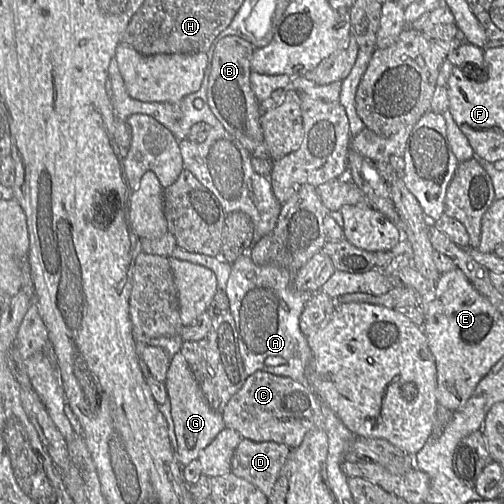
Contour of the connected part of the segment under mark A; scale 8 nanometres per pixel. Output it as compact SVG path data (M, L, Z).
M248 254L240 256L230 272L224 292L229 300L228 312L231 314L237 332L238 351L247 375L258 371L276 376L287 377L303 386L308 386L307 370L312 352L307 338L300 329L300 316L307 296L311 293L300 293L293 287L295 274L276 265L259 266L253 263Z

